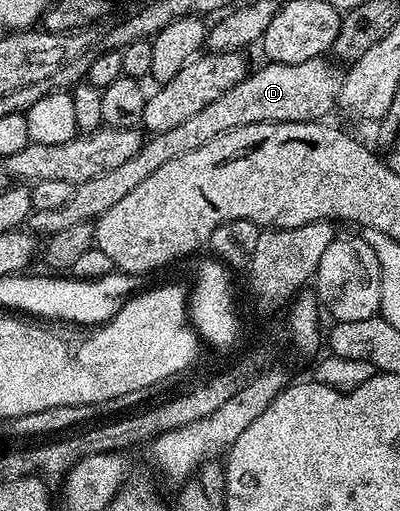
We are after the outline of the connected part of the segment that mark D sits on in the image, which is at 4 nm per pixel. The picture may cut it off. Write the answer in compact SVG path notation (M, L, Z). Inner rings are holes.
M327 59L296 62L295 65L265 62L258 72L250 71L245 79L231 86L231 90L207 102L207 106L203 106L199 114L191 114L187 122L179 122L179 126L171 130L150 135L136 152L135 158L127 158L127 162L115 166L115 170L107 170L107 174L99 174L76 185L71 202L67 202L67 206L59 206L59 210L34 212L27 221L28 227L37 234L52 234L59 230L67 230L76 224L96 221L104 212L111 210L115 202L121 201L126 194L131 194L131 190L135 190L135 186L139 186L143 178L159 170L159 166L171 162L171 158L182 156L191 150L199 150L199 146L232 128L276 120L303 122L328 117L325 115L332 110L333 104L335 108L338 103L343 72Z

